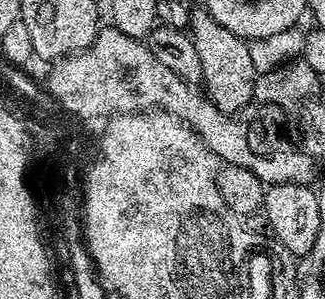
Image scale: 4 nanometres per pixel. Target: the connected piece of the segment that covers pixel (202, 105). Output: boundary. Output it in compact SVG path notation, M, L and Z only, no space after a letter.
M115 27L101 28L88 49L60 58L51 69L52 74L46 84L47 92L52 97L56 96L57 103L73 118L104 119L109 114L157 109L174 114L186 122L221 162L254 171L254 175L258 175L266 185L281 185L290 181L298 183L303 180L299 171L303 169L304 163L296 159L296 150L282 143L265 155L252 151L247 142L248 128L244 123L241 124L235 116L218 109L197 84L182 79L170 67L159 62L147 42L126 35Z

